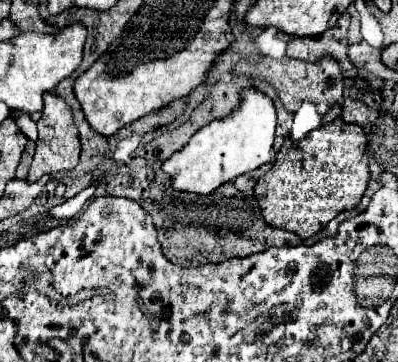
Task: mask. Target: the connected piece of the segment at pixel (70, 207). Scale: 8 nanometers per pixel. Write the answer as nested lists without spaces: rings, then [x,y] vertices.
[[[91,184],[91,186],[85,188],[85,190],[81,190],[77,196],[73,196],[73,198],[67,200],[67,202],[63,202],[61,206],[55,206],[49,214],[51,214],[53,218],[65,218],[65,220],[69,220],[69,218],[73,218],[73,216],[83,208],[83,204],[85,204],[87,200],[93,198],[93,194],[95,194],[95,184]]]

